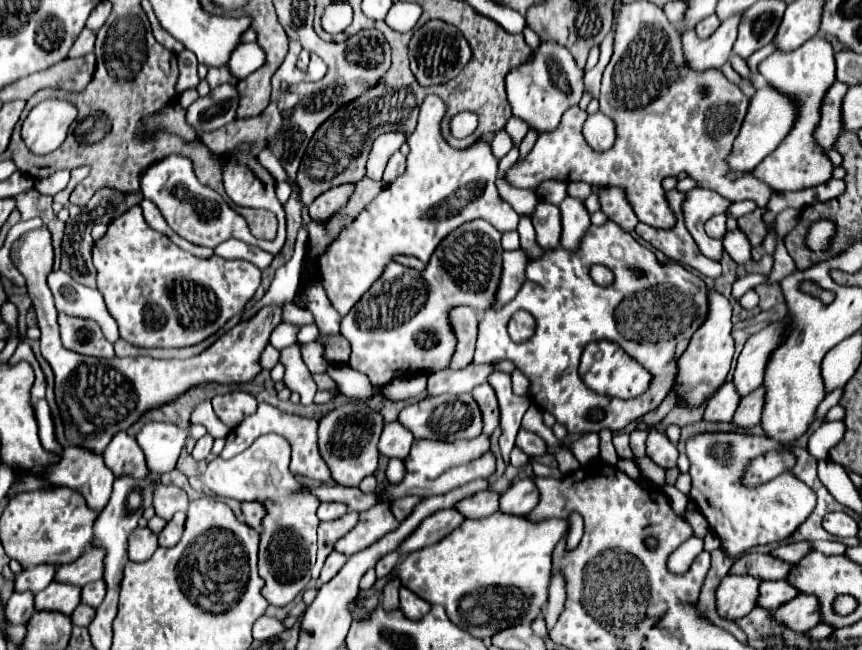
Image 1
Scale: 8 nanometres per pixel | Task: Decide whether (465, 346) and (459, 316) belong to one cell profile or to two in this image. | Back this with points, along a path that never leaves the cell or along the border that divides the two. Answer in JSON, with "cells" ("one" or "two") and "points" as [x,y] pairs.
{"cells":"one","points":[[459,331]]}

